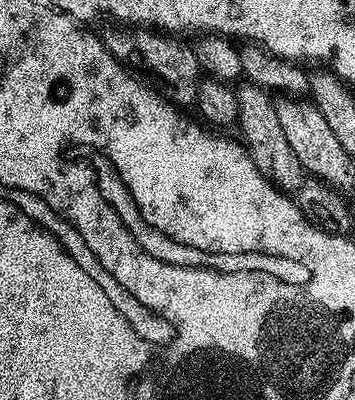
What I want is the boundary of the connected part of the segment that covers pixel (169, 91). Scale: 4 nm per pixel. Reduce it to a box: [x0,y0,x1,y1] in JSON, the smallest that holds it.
[104,27,200,106]

